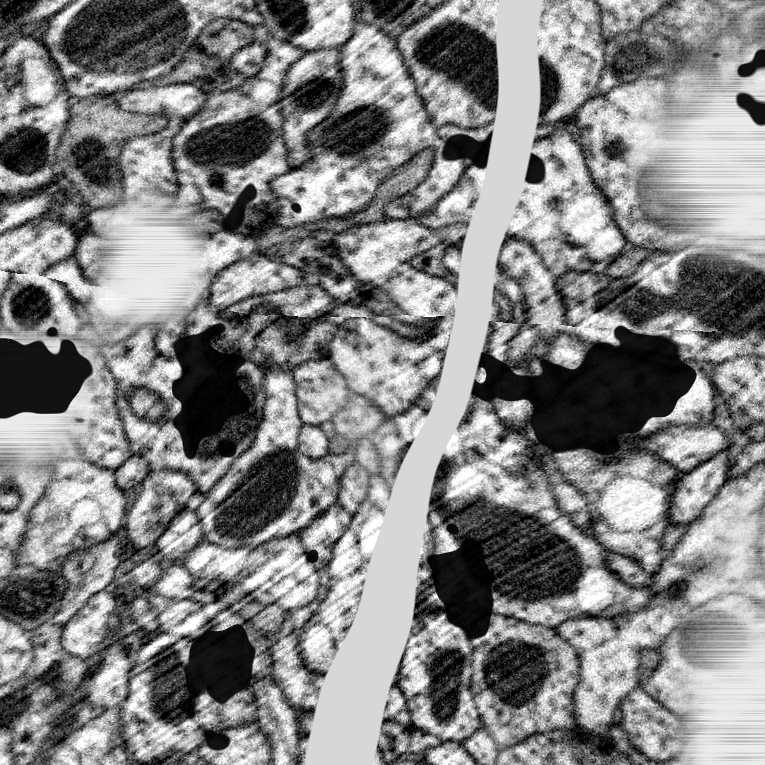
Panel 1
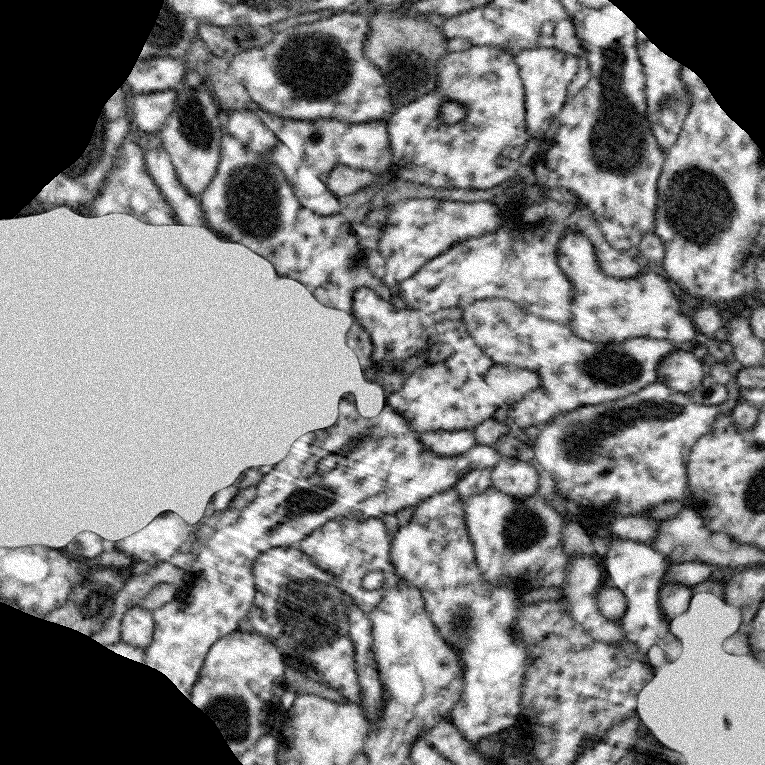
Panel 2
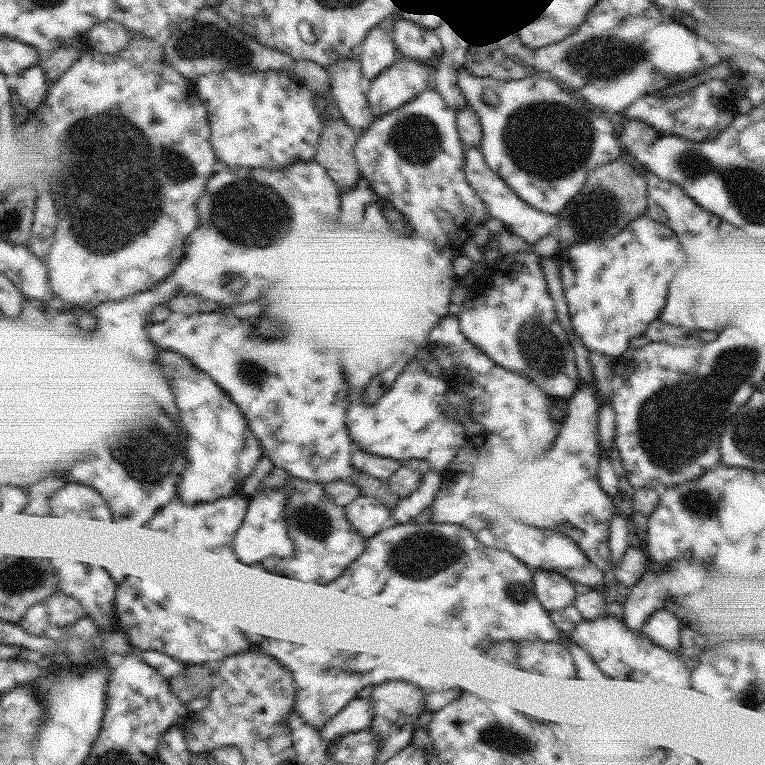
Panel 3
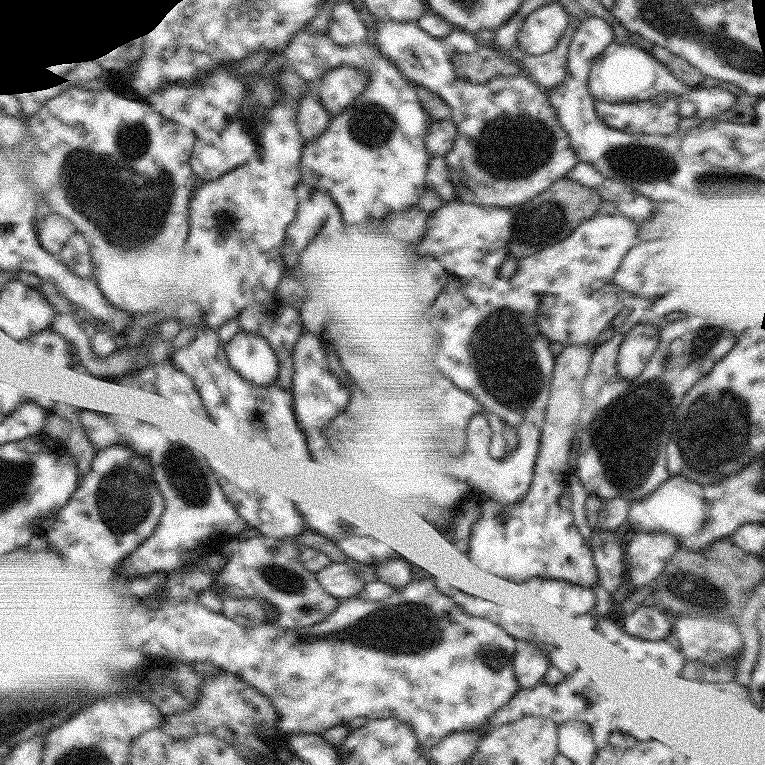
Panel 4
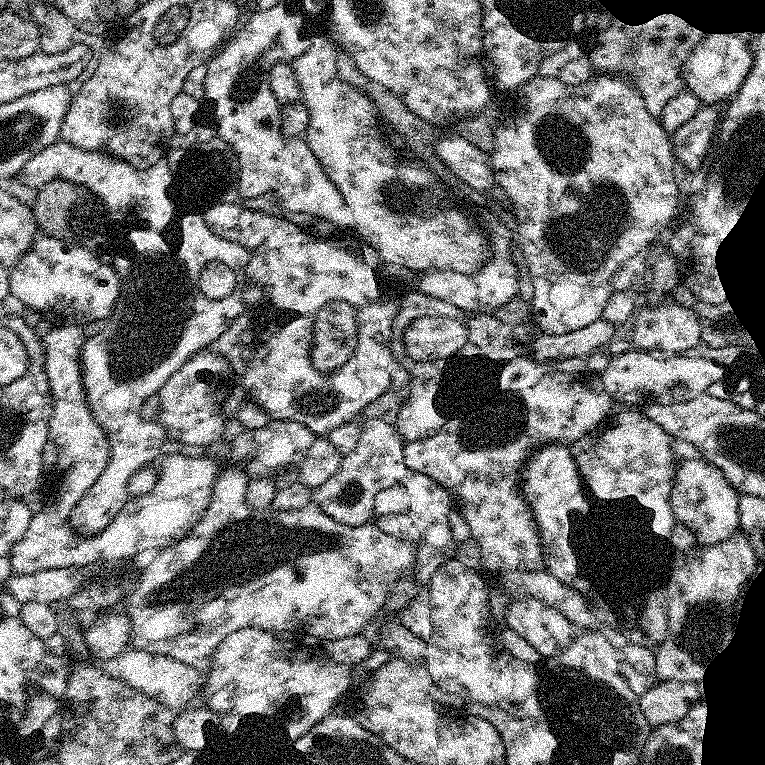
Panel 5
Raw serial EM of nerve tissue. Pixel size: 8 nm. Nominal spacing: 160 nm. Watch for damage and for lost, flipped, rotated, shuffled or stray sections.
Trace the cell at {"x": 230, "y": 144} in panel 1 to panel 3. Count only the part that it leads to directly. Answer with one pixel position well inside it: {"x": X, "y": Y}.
{"x": 499, "y": 200}

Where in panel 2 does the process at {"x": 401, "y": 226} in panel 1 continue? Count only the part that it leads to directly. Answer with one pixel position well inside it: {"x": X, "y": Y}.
{"x": 516, "y": 261}

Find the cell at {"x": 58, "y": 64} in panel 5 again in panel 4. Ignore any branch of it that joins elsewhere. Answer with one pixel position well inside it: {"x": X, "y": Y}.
{"x": 642, "y": 118}

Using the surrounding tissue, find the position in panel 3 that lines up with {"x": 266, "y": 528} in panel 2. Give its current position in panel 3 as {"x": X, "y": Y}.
{"x": 168, "y": 344}

